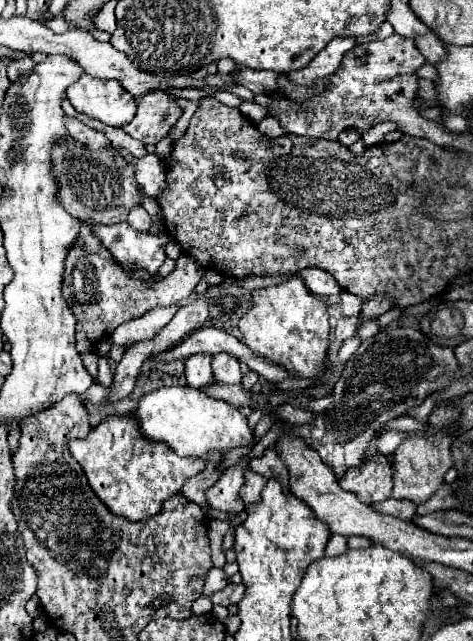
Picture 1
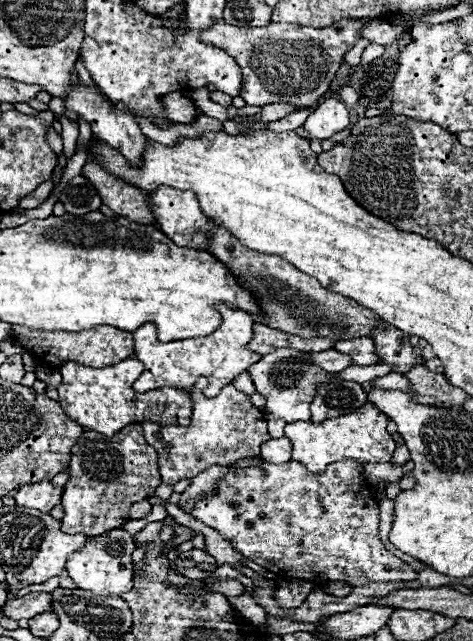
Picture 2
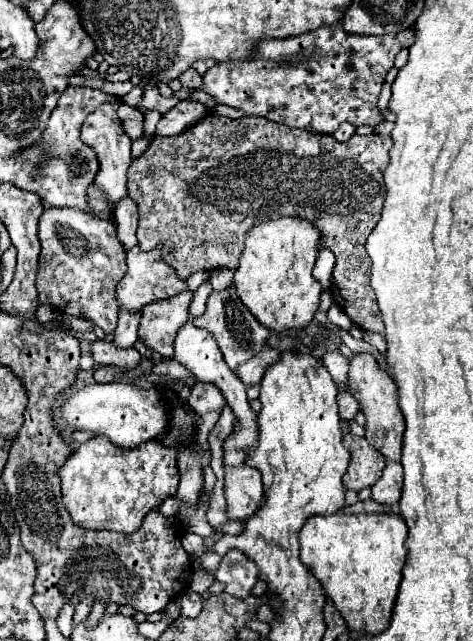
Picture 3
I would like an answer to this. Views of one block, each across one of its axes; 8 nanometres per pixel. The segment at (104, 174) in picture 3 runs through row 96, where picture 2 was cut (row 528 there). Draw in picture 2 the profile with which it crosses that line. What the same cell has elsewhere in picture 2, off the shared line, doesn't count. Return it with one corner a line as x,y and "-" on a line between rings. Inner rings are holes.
116,528
102,536
88,540
84,548
80,548
78,552
74,552
74,556
70,556
66,570
68,570
70,578
74,580
74,584
82,590
88,590
94,594
104,594
104,596
120,596
124,592
130,592
130,588
132,588
132,580
134,580
132,554
134,554
134,550
136,550
136,546
134,546
132,534
128,534
122,528

